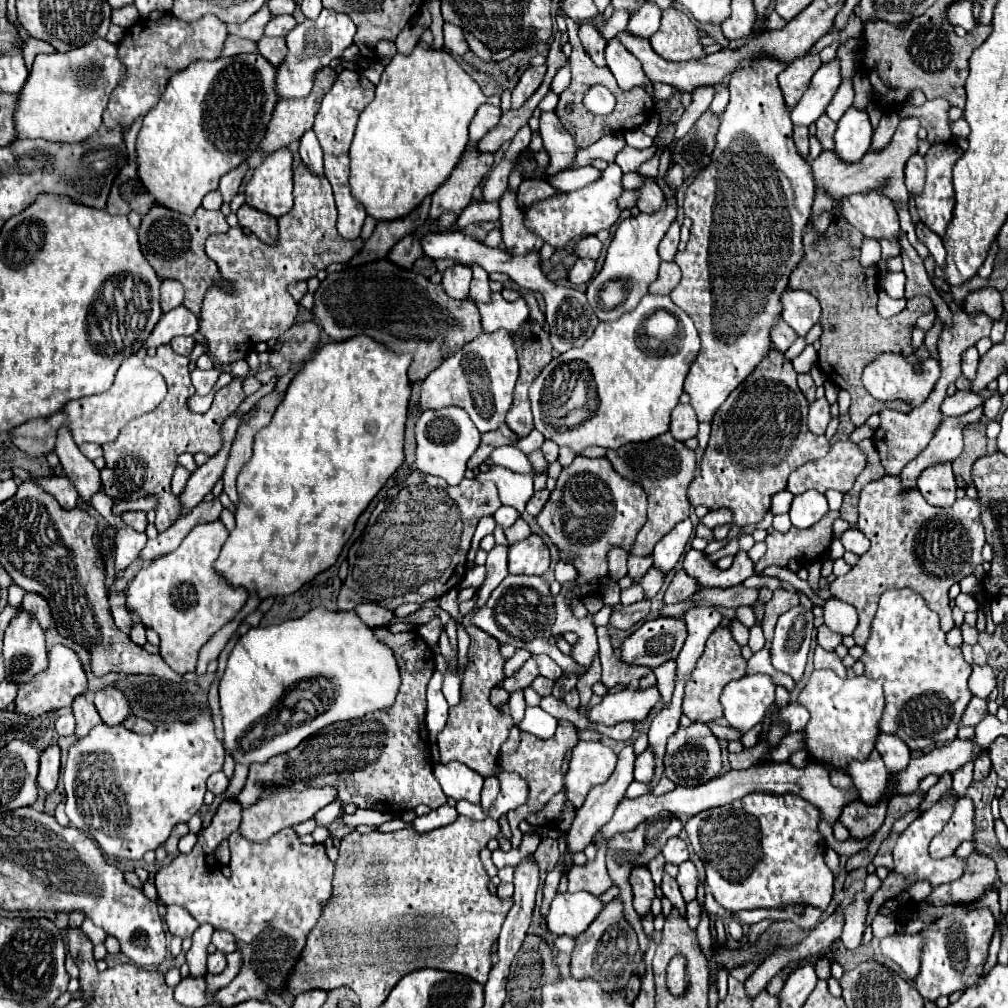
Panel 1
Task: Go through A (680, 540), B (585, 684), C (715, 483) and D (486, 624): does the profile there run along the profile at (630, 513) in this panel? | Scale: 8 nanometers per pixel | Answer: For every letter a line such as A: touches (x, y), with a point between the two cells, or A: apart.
A: apart
B: touches (591, 662)
C: apart
D: touches (555, 616)

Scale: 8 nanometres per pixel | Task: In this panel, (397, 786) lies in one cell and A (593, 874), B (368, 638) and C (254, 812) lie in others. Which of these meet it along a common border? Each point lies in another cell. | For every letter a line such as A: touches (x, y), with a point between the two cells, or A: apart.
A: apart
B: touches (353, 718)
C: touches (294, 790)

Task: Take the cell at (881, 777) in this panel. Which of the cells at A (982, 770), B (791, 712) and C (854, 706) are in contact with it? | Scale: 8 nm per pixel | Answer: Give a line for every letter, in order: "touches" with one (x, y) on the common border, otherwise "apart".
A: apart
B: apart
C: touches (860, 761)

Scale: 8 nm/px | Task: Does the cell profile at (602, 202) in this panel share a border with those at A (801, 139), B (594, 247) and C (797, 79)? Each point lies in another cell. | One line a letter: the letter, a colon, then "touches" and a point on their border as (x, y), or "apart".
A: apart
B: touches (581, 237)
C: apart

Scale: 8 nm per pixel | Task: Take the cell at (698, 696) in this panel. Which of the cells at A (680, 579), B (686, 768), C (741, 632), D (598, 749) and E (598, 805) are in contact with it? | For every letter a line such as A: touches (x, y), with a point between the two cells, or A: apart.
A: apart
B: touches (700, 721)
C: touches (734, 637)
D: apart
E: apart

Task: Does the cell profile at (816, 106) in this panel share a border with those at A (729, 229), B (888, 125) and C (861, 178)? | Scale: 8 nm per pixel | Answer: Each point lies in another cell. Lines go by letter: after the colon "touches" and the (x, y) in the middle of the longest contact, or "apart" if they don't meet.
A: touches (790, 118)
B: apart
C: apart

